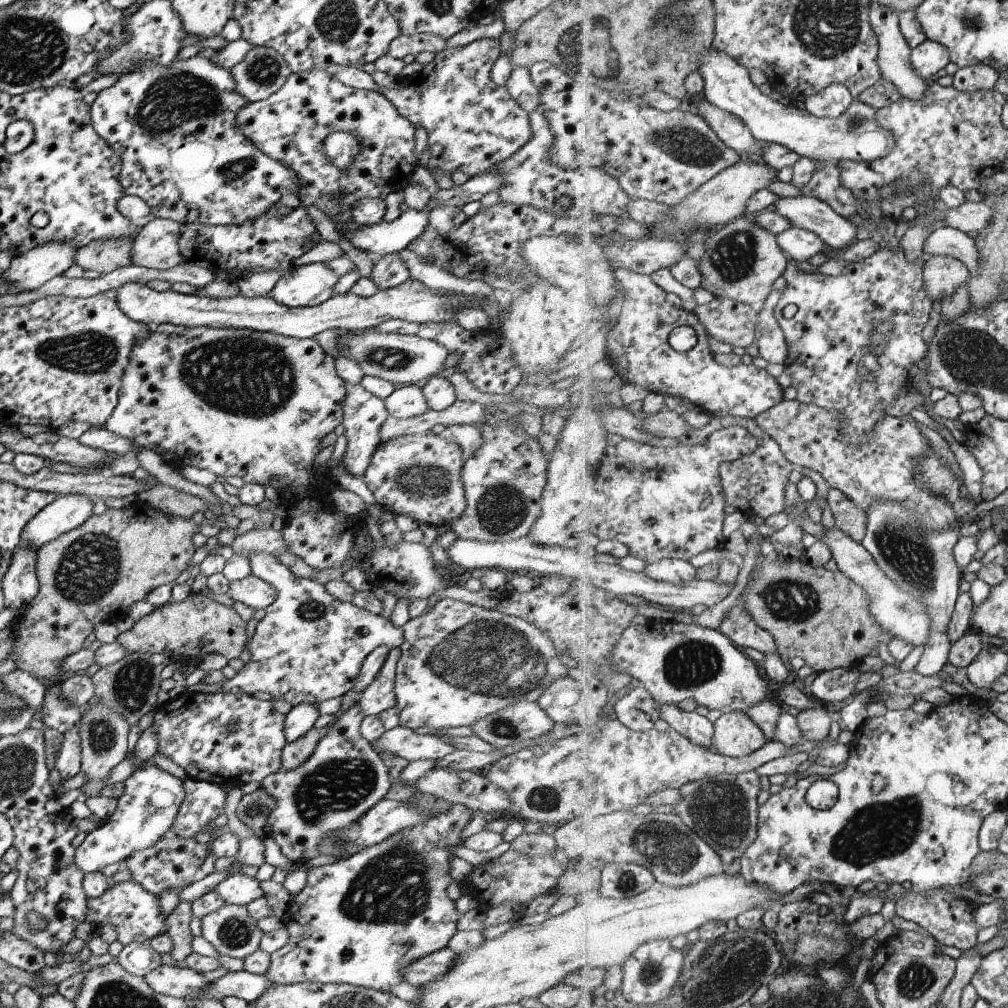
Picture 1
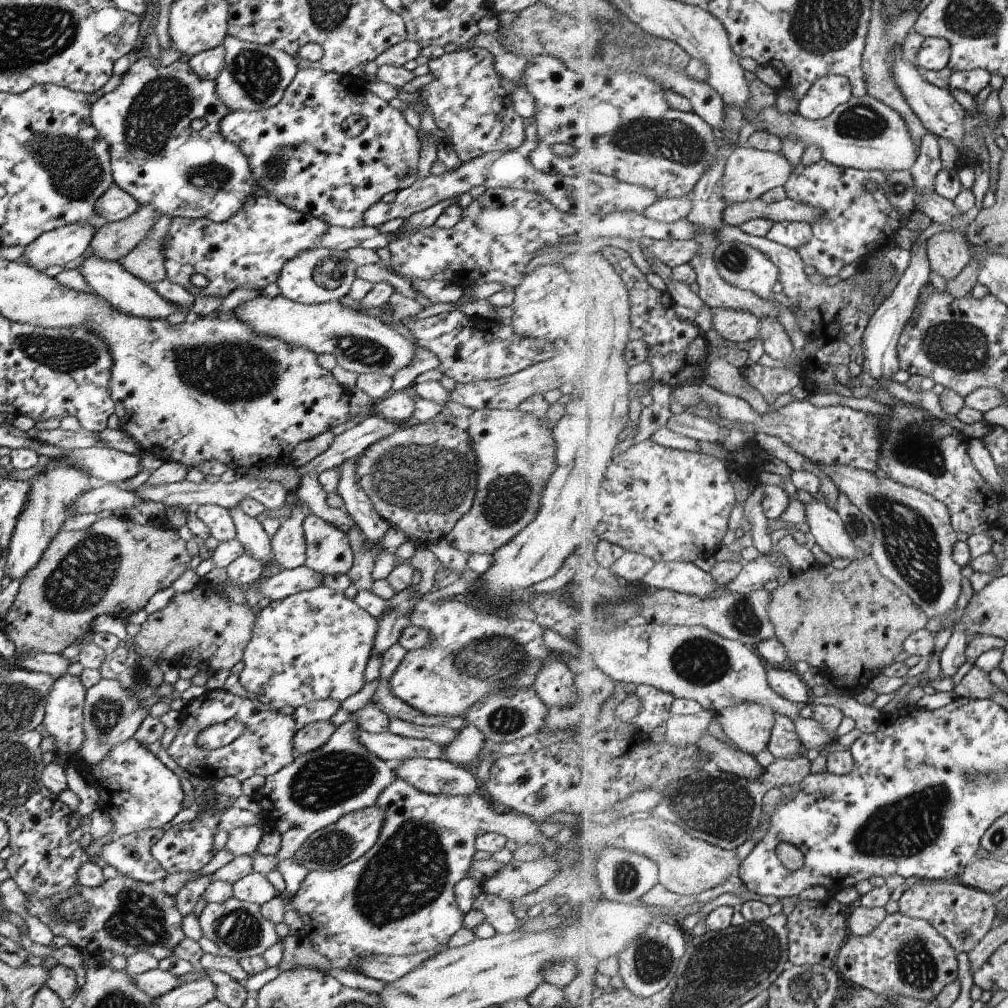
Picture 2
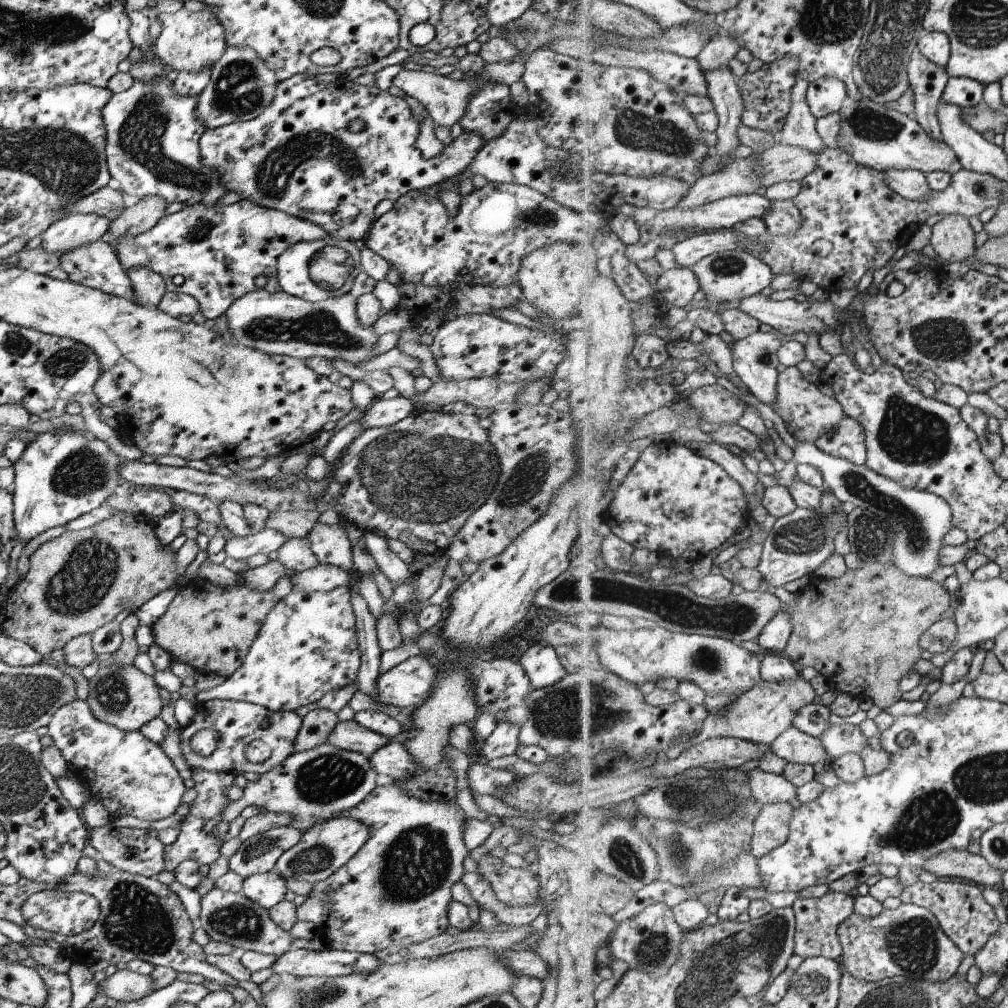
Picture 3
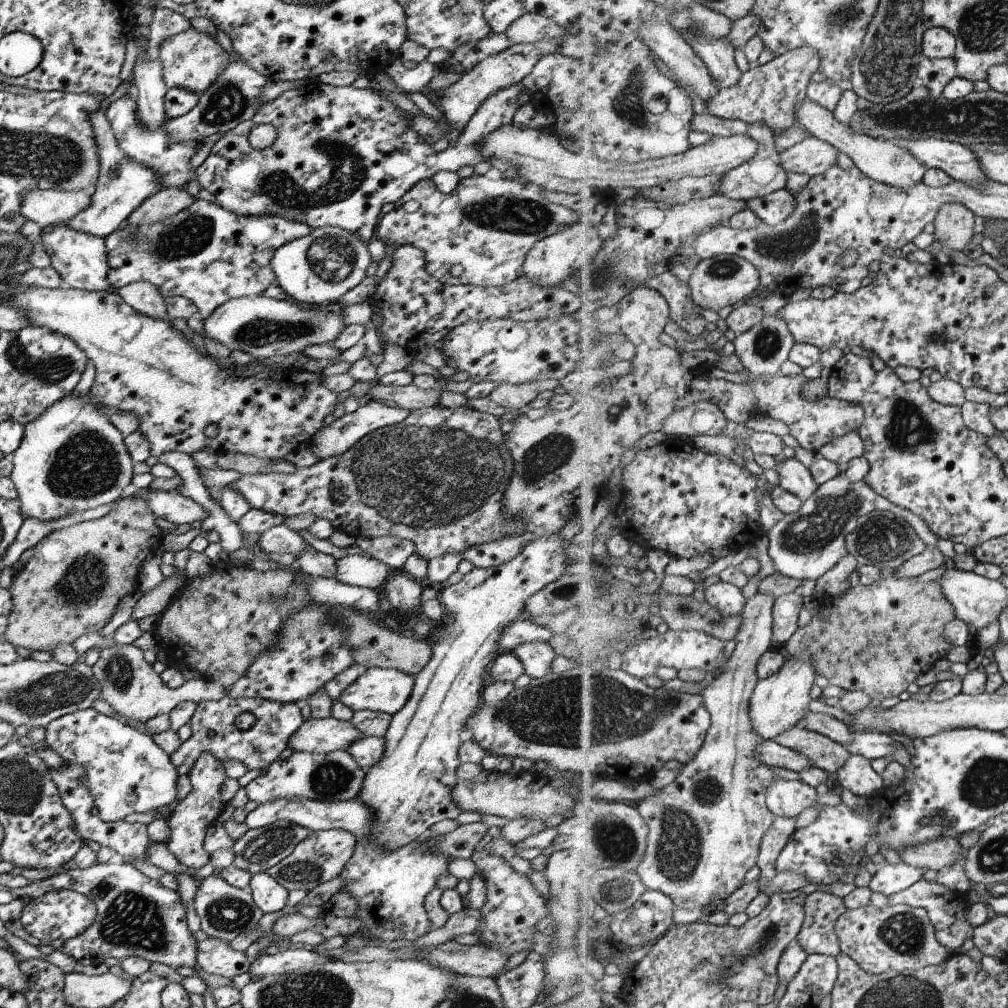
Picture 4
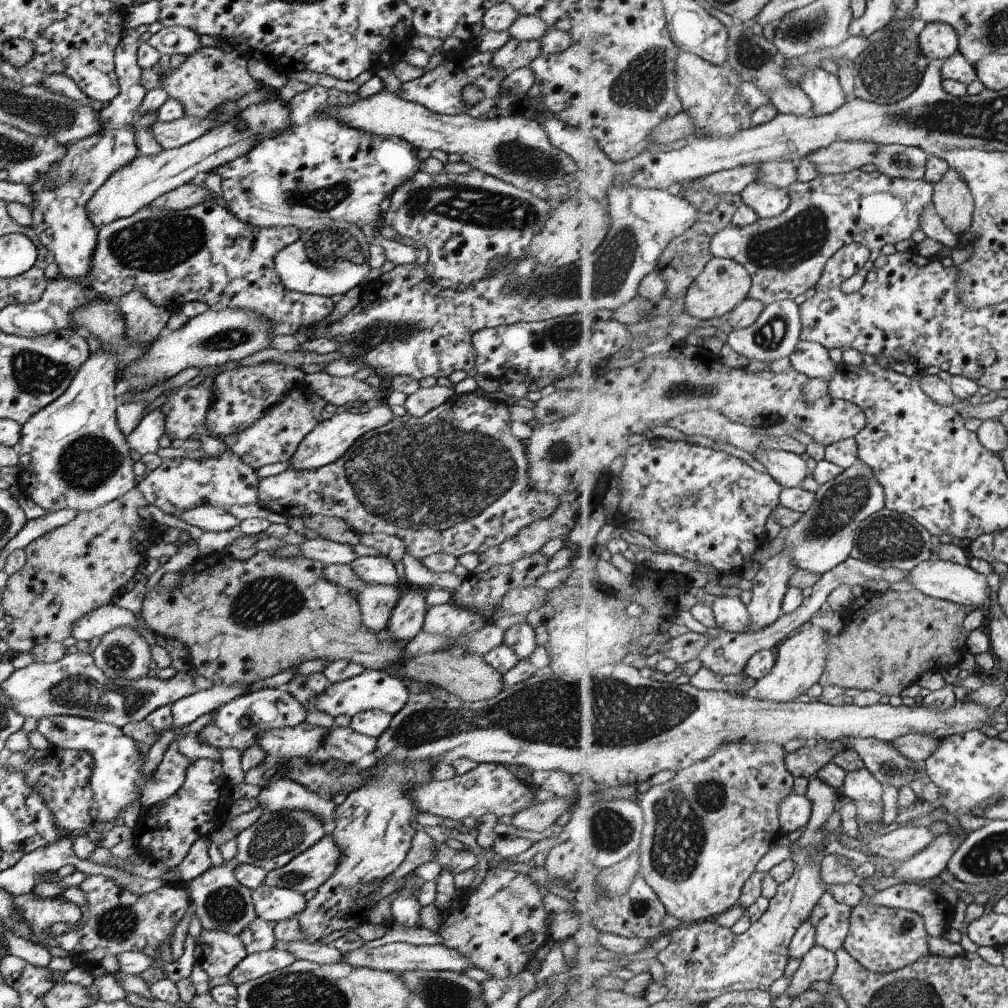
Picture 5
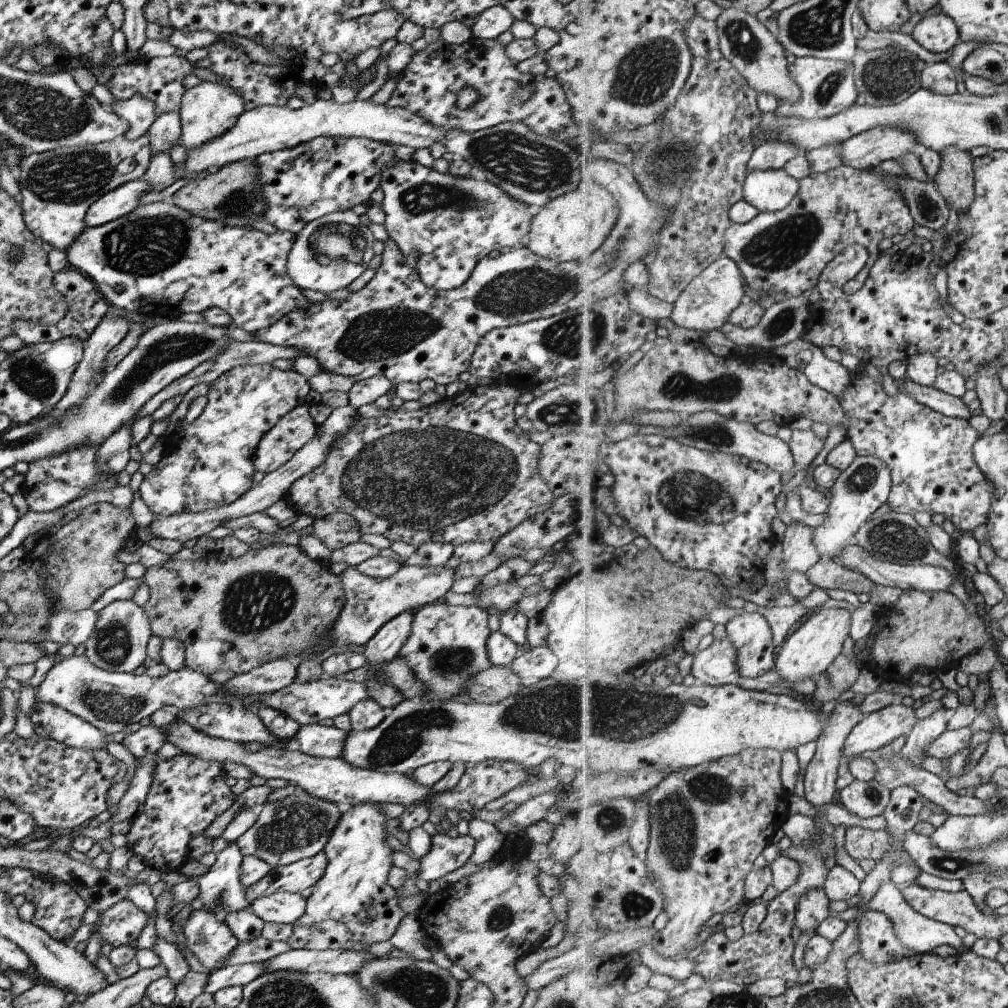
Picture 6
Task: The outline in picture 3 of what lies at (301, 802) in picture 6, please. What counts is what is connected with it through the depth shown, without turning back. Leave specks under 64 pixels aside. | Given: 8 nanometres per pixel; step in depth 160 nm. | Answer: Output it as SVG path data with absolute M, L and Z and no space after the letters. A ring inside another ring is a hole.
M291 825L266 830L244 840L228 858L228 868L247 878L274 868L275 861L300 839L302 834Z

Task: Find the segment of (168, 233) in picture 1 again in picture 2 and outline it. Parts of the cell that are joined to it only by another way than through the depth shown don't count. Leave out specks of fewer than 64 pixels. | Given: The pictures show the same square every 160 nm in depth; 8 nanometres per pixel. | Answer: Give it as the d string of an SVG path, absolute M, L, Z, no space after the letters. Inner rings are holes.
M159 216L145 238L122 260L122 269L145 283L166 278L163 267L163 240L169 230L169 216Z

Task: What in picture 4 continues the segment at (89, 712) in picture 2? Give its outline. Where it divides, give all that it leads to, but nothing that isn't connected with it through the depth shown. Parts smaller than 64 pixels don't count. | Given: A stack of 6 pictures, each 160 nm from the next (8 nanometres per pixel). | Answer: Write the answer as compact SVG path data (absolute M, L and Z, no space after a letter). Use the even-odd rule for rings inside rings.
M117 643L112 647L101 649L97 661L90 666L93 678L100 684L100 698L119 716L133 720L129 721L131 724L134 724L135 720L145 722L151 717L168 714L169 710L185 700L198 703L226 697L224 687L203 677L200 680L185 681L174 689L168 688L151 669L151 664L143 659L143 651L132 643L128 645Z

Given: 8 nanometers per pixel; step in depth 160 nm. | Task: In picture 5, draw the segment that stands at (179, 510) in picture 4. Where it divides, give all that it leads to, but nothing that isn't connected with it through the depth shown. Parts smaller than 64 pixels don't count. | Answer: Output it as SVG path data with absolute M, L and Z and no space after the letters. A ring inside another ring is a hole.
M209 505L185 511L178 518L191 526L197 526L199 530L211 532L231 530L233 526L237 526L241 522L225 511L225 509Z

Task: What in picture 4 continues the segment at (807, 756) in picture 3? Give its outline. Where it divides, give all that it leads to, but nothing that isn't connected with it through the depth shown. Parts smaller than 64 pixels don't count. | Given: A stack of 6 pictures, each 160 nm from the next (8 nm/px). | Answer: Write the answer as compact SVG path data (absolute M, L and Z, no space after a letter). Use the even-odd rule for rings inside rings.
M797 726L786 730L775 739L780 745L807 755L813 766L837 773L853 756L852 752L841 743L824 734Z

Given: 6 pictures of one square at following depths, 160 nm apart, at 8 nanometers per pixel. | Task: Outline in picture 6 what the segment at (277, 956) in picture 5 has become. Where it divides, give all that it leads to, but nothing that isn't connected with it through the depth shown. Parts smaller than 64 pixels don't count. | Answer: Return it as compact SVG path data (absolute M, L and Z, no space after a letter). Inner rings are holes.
M245 963L242 965L227 965L209 972L202 993L212 995L222 988L229 988L235 985L242 987L262 972L262 963Z

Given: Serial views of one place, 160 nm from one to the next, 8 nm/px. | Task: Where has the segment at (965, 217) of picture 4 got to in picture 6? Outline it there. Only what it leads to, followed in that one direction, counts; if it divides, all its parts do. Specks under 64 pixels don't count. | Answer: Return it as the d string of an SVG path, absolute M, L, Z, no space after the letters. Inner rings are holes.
M952 146L942 154L936 185L951 209L968 211L976 199L976 170L974 157L965 149Z

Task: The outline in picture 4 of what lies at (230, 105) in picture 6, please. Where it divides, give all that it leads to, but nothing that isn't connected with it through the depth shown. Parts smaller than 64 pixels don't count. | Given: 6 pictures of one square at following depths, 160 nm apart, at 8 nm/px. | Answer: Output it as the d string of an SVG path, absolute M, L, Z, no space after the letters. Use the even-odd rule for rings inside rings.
M191 28L182 33L171 35L160 42L158 58L161 62L161 78L165 88L183 89L199 96L228 67L229 56L215 39L196 32Z

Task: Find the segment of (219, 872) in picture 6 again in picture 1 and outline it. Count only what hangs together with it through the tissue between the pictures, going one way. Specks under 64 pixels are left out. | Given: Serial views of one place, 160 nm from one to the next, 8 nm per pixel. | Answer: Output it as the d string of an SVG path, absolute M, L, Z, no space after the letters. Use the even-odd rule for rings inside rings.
M223 903L217 910L200 918L201 934L218 955L244 959L259 950L258 944L264 933L259 930L256 920L248 913L246 906Z

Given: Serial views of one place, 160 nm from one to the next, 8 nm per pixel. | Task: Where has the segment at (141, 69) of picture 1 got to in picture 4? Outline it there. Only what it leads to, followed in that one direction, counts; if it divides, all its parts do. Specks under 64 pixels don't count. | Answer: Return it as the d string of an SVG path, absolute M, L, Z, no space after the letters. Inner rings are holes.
M129 93L110 103L103 111L109 126L113 131L118 147L132 160L140 162L152 168L160 176L160 185L163 187L171 187L183 189L190 178L194 179L194 169L189 166L189 158L199 148L199 142L183 141L174 143L164 131L164 124L169 119L164 117L162 124L156 129L148 131L142 127L136 119L134 112L136 107L135 94Z

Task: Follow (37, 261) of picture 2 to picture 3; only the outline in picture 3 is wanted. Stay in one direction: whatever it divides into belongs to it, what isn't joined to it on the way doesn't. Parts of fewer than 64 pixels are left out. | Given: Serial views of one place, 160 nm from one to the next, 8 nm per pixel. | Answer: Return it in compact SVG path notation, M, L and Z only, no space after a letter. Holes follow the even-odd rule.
M72 214L52 222L43 233L40 246L59 256L84 244L96 241L107 232L111 220L96 214Z

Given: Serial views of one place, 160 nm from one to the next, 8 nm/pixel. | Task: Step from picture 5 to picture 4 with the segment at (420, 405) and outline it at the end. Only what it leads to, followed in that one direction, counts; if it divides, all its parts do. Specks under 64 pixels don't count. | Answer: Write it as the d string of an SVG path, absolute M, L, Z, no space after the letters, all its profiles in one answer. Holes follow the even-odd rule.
M370 400L364 406L359 406L351 413L345 413L343 416L336 418L330 424L324 424L311 436L305 449L308 450L318 461L328 459L329 457L339 456L348 448L351 448L357 440L363 438L363 435L369 434L374 430L383 428L387 425L394 425L401 422L411 411L407 408L391 408L385 406L381 401Z

